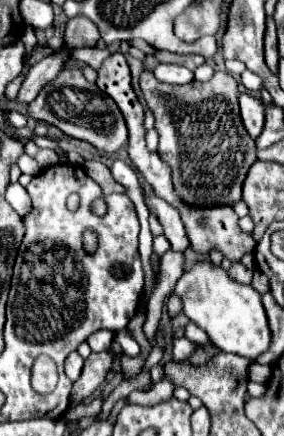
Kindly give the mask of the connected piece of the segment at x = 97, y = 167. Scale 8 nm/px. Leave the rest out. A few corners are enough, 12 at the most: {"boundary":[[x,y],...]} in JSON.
{"boundary":[[84,162],[82,168],[110,192],[126,194],[102,162]]}

